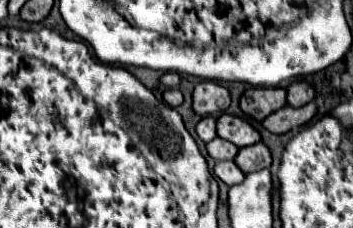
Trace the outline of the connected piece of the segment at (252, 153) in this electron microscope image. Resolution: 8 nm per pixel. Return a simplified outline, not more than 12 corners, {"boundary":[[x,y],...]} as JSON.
{"boundary":[[265,143],[241,147],[235,157],[243,173],[271,165],[271,151]]}

